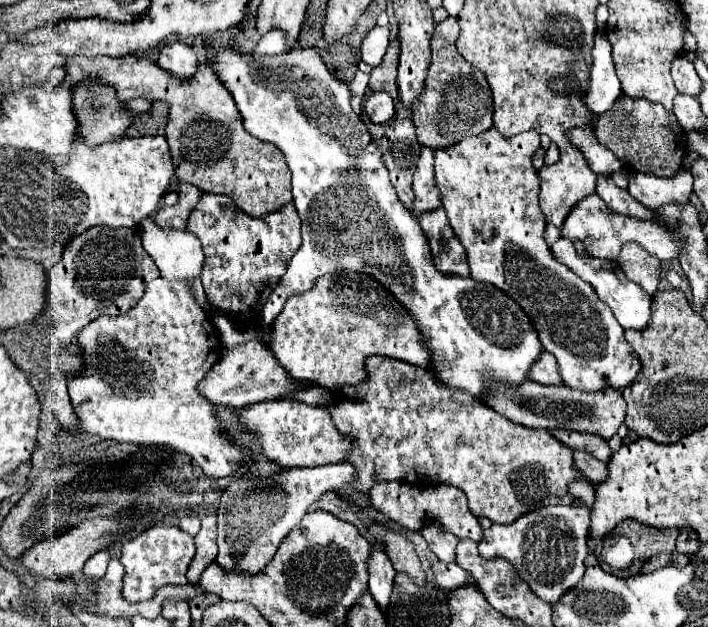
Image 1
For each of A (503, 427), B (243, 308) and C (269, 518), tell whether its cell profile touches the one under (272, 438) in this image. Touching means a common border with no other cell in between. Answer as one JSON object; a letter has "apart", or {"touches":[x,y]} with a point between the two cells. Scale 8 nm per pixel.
{"A":{"touches":[342,432]},"B":"apart","C":{"touches":[317,465]}}

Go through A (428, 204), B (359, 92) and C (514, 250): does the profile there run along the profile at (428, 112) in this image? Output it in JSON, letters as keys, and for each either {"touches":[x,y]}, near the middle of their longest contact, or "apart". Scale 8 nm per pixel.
{"A":{"touches":[427,146]},"B":"apart","C":{"touches":[462,138]}}

